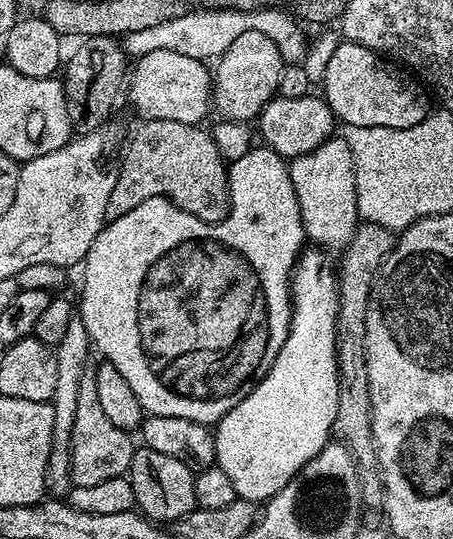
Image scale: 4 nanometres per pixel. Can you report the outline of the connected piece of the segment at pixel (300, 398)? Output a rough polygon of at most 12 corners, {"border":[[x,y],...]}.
{"border":[[304,249],[273,368],[214,427],[266,503],[333,434],[336,275]]}

